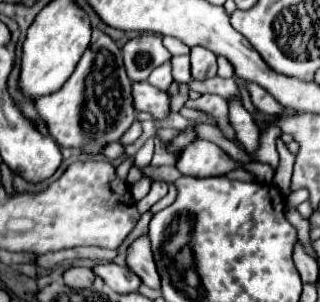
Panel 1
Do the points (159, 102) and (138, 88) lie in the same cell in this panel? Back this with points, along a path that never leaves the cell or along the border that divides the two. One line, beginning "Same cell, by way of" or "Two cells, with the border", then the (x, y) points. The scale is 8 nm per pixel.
Same cell, by way of (150, 94)

